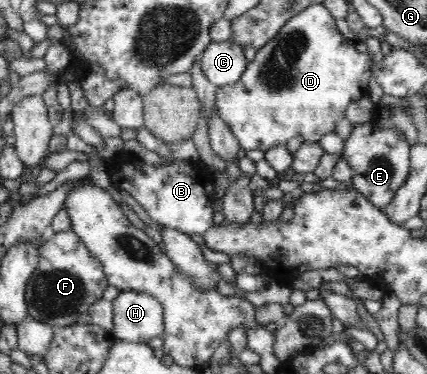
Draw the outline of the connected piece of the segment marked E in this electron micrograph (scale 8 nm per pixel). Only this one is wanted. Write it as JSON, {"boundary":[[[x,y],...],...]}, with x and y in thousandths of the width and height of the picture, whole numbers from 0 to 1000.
{"boundary":[[[831,334],[822,364],[808,377],[801,417],[813,439],[827,449],[827,473],[820,492],[827,505],[848,516],[874,548],[892,561],[909,553],[925,527],[930,508],[948,489],[963,449],[963,390],[951,372],[918,345],[878,345],[876,340],[845,340]]]}

